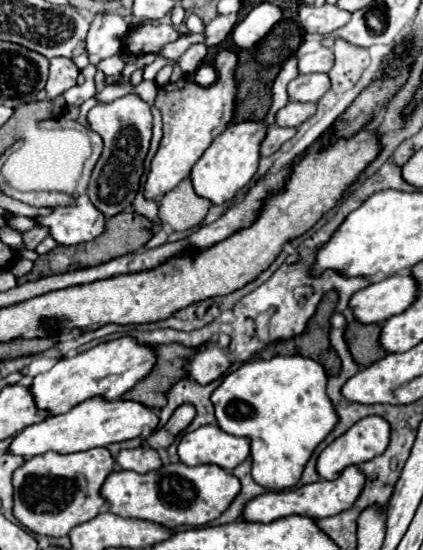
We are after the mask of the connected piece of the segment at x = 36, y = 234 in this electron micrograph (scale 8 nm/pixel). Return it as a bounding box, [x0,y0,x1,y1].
[22,227,48,249]

